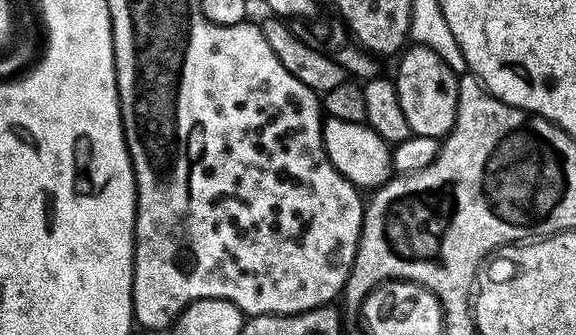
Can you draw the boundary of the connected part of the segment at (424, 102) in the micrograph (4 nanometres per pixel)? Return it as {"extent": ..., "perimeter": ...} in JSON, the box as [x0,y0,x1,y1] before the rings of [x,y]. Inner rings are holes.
{"extent":[392,45,459,138],"perimeter":[[[411,45],[401,51],[398,60],[398,75],[393,75],[392,81],[400,96],[400,109],[408,119],[411,135],[445,138],[458,115],[459,75],[426,46]]]}

